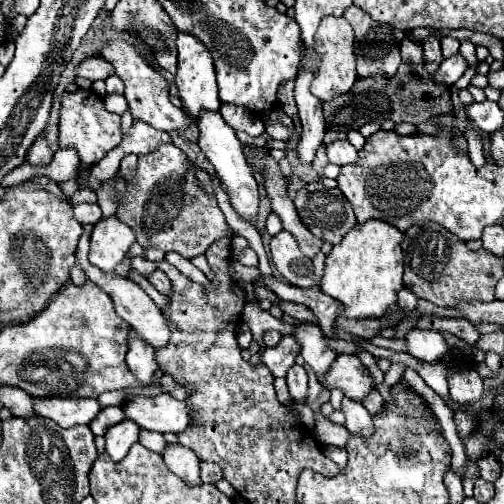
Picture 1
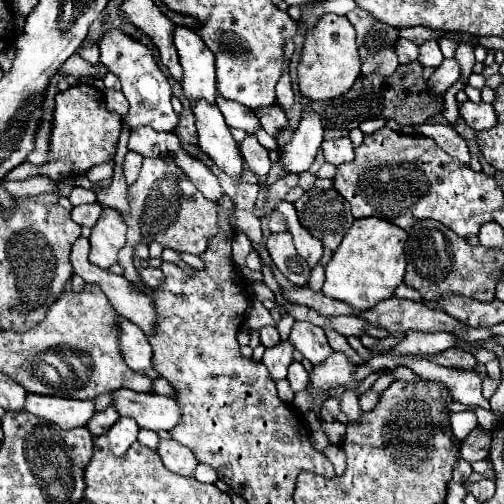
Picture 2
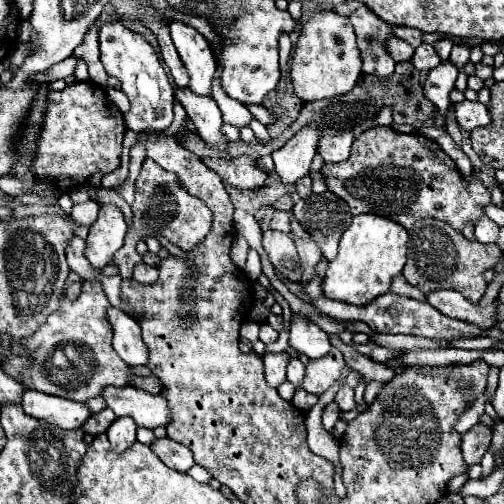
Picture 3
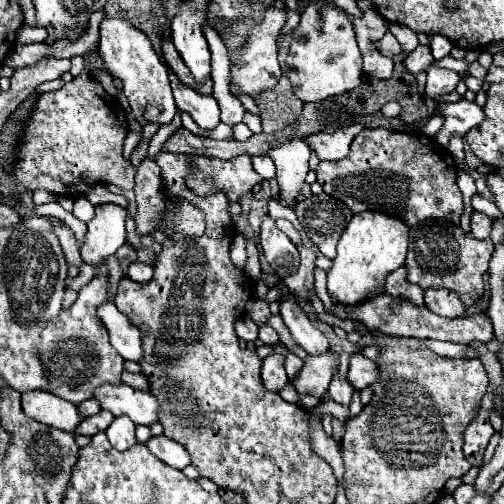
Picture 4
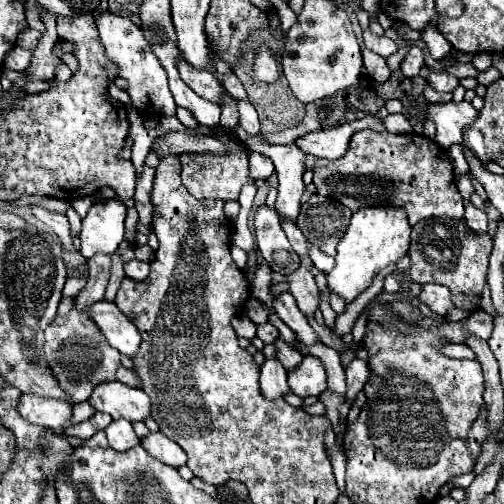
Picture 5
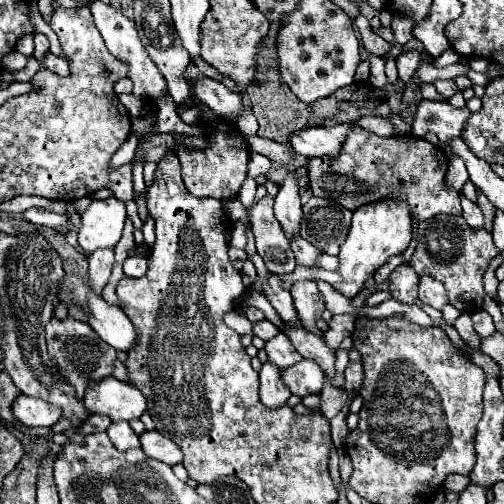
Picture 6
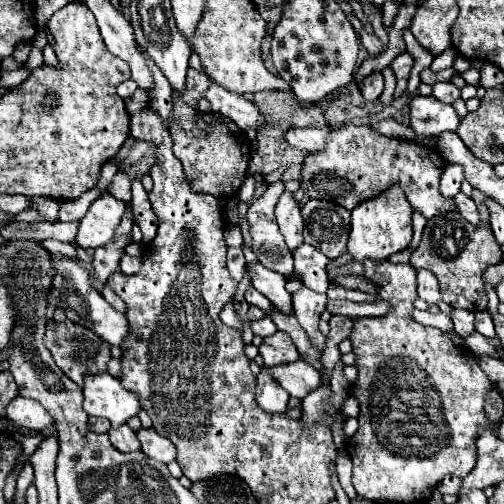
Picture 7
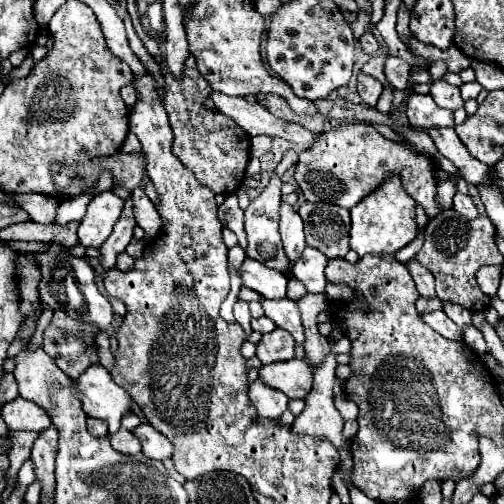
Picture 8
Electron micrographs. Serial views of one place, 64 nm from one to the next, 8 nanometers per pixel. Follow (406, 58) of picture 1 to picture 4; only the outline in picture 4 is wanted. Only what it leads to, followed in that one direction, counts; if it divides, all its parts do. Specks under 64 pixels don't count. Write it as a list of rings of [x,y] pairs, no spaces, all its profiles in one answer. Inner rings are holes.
[[[388,32],[382,40],[378,40],[378,42],[376,42],[376,48],[380,48],[382,56],[388,56],[388,58],[394,58],[396,54],[402,52],[402,46],[400,46],[400,42],[392,36],[392,32]]]

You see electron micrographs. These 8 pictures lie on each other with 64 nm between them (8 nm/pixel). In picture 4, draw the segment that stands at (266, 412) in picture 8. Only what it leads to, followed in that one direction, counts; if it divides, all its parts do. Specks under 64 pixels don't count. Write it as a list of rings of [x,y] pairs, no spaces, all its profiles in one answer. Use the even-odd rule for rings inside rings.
[[[272,354],[262,362],[262,384],[268,392],[280,392],[288,384],[284,370],[284,356]]]

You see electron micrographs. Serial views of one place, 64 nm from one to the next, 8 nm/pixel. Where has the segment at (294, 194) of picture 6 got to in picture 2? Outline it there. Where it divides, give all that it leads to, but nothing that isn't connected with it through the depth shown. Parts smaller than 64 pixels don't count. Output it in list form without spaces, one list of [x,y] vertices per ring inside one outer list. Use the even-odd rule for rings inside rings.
[[[300,94],[300,104],[304,110],[302,122],[294,132],[292,140],[278,150],[278,162],[286,174],[302,174],[314,162],[314,156],[324,140],[324,130],[320,116],[308,110],[310,100]]]

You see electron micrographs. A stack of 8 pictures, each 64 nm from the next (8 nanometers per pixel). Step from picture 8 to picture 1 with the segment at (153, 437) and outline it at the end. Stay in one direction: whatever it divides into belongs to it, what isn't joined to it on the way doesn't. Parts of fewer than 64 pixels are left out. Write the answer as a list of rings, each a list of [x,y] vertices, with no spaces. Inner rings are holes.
[[[168,444],[162,450],[164,464],[170,472],[180,476],[188,484],[200,484],[200,460],[194,456],[192,450],[180,446],[180,444]]]

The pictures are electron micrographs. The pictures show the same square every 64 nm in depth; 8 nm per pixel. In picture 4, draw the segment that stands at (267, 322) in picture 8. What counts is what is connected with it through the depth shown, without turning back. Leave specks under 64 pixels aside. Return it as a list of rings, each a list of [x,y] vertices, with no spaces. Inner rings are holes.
[[[262,324],[262,326],[260,326],[258,338],[260,338],[264,344],[270,344],[270,346],[274,346],[274,344],[278,344],[278,342],[280,342],[280,340],[278,340],[276,330],[274,330],[272,326],[268,326],[268,324]]]

